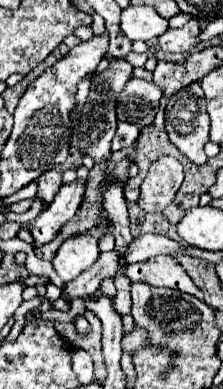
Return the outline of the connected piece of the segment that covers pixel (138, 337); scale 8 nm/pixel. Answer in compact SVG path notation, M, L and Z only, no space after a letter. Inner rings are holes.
M135 325L135 327L131 329L131 333L127 333L127 335L123 337L121 345L123 345L123 351L133 357L133 355L137 355L137 349L149 347L149 333L147 333L145 329L141 329L141 327Z

